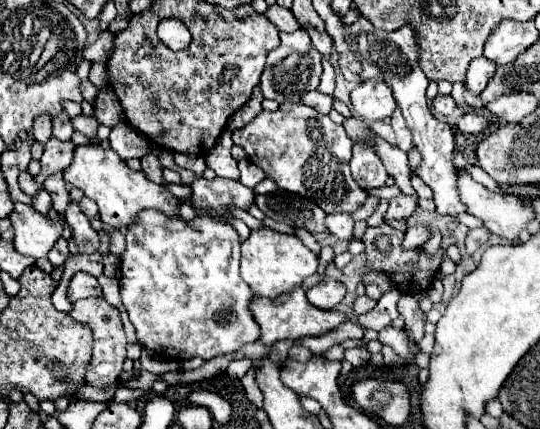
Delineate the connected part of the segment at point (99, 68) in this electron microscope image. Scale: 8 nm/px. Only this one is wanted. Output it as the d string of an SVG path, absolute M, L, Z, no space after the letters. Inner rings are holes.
M93 62L91 64L91 72L89 72L89 80L97 86L103 88L107 84L107 66L101 62Z

